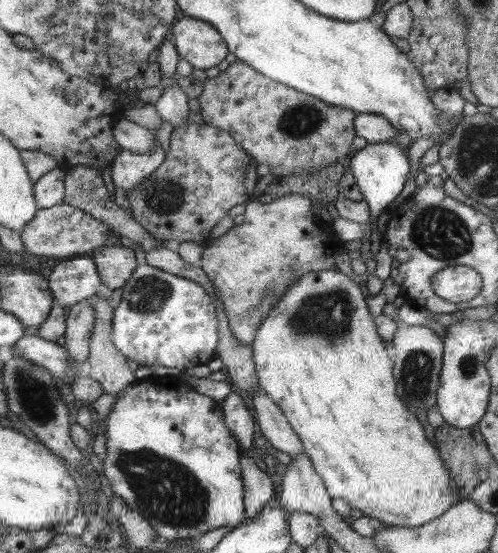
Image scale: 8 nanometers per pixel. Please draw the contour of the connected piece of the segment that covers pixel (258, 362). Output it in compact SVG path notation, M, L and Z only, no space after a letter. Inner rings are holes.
M338 269L323 271L308 271L306 280L295 280L288 285L284 294L272 305L270 314L267 314L259 324L255 339L250 343L253 350L258 385L280 407L287 417L288 423L297 437L303 442L304 452L311 459L315 471L322 477L327 494L333 499L344 499L352 507L360 509L365 516L382 521L388 527L407 526L417 527L428 524L432 519L442 516L449 508L461 503L457 495L457 486L450 480L449 470L443 467L445 461L439 459L437 449L425 439L423 425L415 419L414 412L407 411L405 403L397 394L397 380L393 377L393 361L389 359L388 349L385 349L381 336L378 334L374 317L364 302L363 288L357 287L346 274L339 273Z

